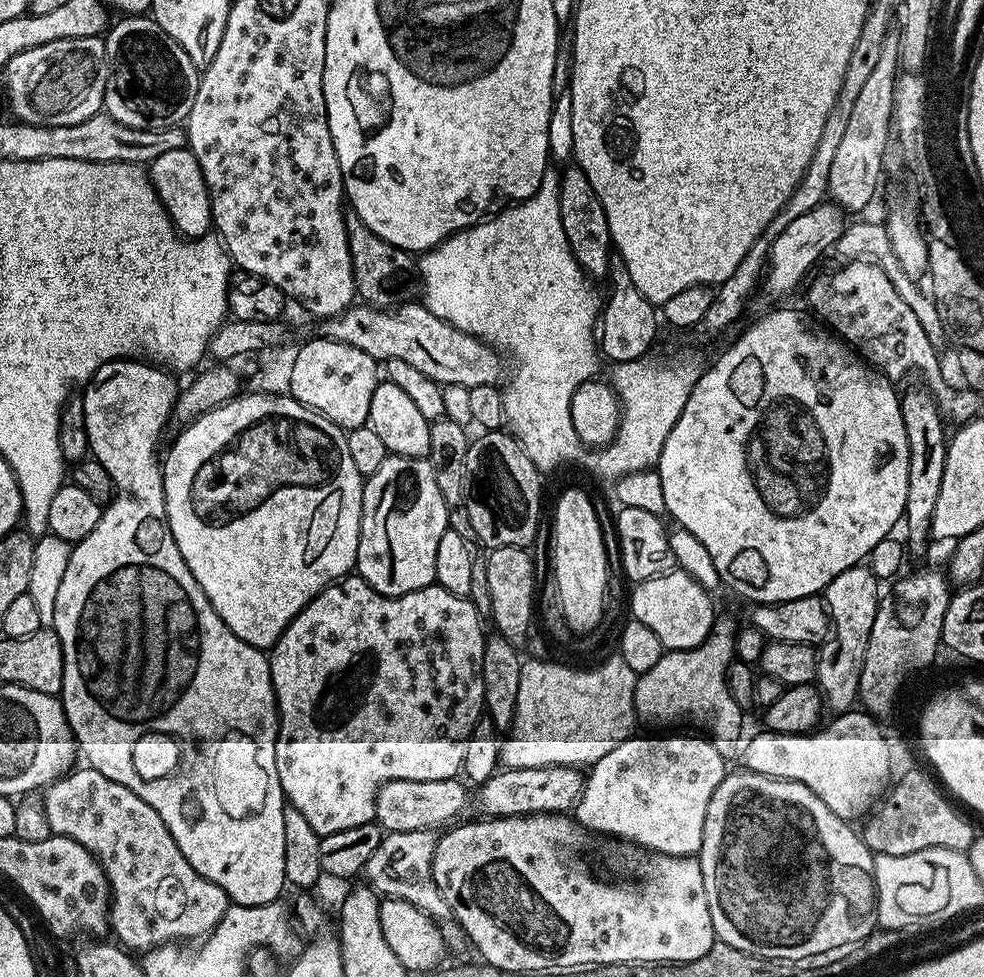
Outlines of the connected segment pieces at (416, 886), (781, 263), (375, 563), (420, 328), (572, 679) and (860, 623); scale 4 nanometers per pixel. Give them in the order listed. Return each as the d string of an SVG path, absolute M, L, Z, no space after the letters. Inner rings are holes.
M430 828L389 832L382 838L378 850L370 854L370 862L366 862L362 876L368 887L379 892L381 897L410 902L410 906L418 906L418 910L422 910L431 920L442 926L447 947L460 948L466 944L464 930L453 918L450 906L446 898L442 898L432 873L437 839L437 833Z
M825 202L814 210L794 218L782 234L778 234L771 241L768 253L768 267L762 281L762 292L772 300L780 300L795 290L796 284L805 283L804 275L823 258L835 249L836 243L846 227L846 213L839 204Z
M389 454L364 482L362 518L355 571L379 596L405 596L414 590L429 588L436 583L434 554L438 541L448 528L447 506L434 482L432 464L419 456L394 456Z
M363 302L353 303L342 314L326 316L319 321L315 335L317 337L342 342L370 354L377 362L387 362L402 358L409 366L415 366L426 378L434 378L441 386L490 386L499 385L501 353L484 344L478 338L442 322L420 302L401 304L395 310L372 308Z
M619 654L609 655L596 666L571 668L552 660L528 659L521 663L518 706L512 715L511 729L500 745L499 763L503 767L570 766L583 769L606 758L615 746L635 733L634 726L638 721L634 690L638 674Z
M863 563L855 564L850 570L842 570L842 574L829 580L824 588L822 599L830 617L830 635L818 648L815 683L825 705L833 708L833 713L849 711L857 703L866 642L870 642L870 629L874 627L874 614L878 614L881 595L881 581Z

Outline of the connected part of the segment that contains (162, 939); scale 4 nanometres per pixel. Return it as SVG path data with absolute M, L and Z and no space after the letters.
M87 766L80 767L52 781L46 790L48 796L43 797L44 809L53 834L74 838L74 842L86 846L86 850L90 850L90 854L102 866L112 886L111 935L116 935L115 939L125 949L136 954L160 948L163 944L196 942L211 936L222 922L230 903L226 890L202 878L202 874L198 874L198 870L186 862L178 850L178 842L174 842L174 834L166 830L166 822L158 818L154 806L146 806L146 802L142 802L134 790L126 790L126 786L106 778L106 774Z

